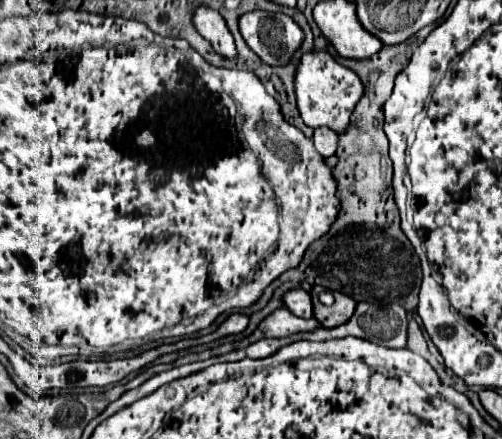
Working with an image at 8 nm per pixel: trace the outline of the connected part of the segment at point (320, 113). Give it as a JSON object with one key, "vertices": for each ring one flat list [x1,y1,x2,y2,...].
{"vertices":[[310,52,302,56,302,62,296,70,294,84,296,84,298,110,306,126,310,128,328,126,336,134,346,132,350,124,350,114,364,92,362,82,352,70,340,66,328,52]]}

